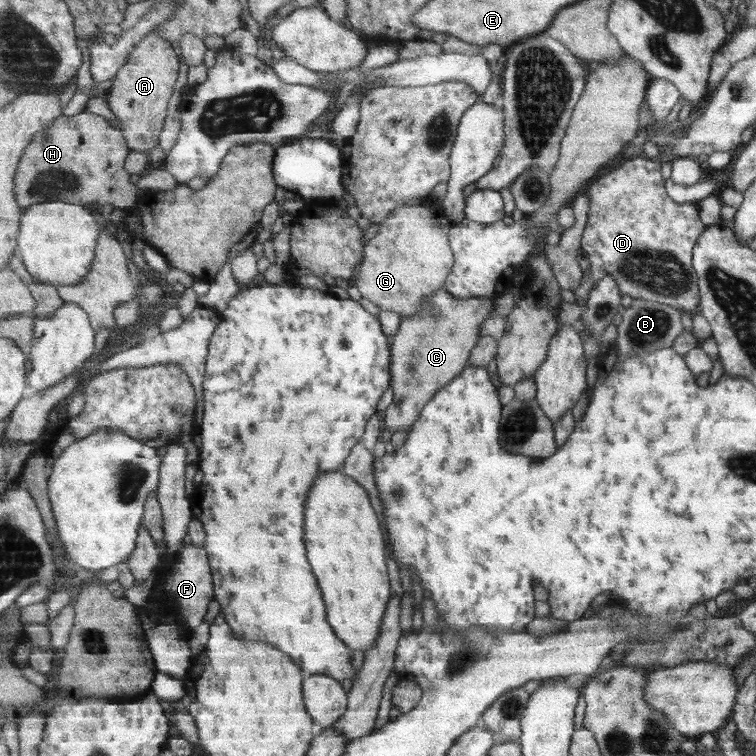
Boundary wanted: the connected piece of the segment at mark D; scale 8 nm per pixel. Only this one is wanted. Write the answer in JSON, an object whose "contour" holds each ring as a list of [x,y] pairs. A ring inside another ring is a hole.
{"contour":[[[633,156],[629,159],[621,161],[619,164],[614,165],[609,170],[597,175],[591,182],[589,182],[589,188],[587,188],[587,199],[589,199],[589,208],[587,212],[586,222],[582,235],[580,238],[580,248],[585,253],[589,266],[584,270],[580,283],[572,290],[575,303],[583,307],[584,302],[587,300],[590,288],[595,286],[595,283],[603,276],[608,274],[613,277],[617,290],[620,294],[627,294],[629,298],[638,298],[639,300],[651,300],[653,302],[659,302],[659,304],[666,304],[677,309],[682,313],[690,313],[695,310],[695,307],[699,302],[698,286],[696,283],[696,274],[692,269],[692,249],[697,242],[697,236],[703,232],[706,227],[698,218],[698,212],[695,204],[676,204],[673,200],[669,199],[664,190],[664,180],[661,178],[661,171],[659,171],[661,160],[659,159],[647,159],[645,156]]]}

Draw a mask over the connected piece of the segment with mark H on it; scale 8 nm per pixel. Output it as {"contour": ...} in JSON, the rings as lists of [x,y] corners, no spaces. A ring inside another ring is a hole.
{"contour":[[[87,111],[75,116],[61,115],[46,129],[40,130],[23,155],[22,166],[16,175],[17,204],[23,210],[43,202],[69,202],[93,209],[102,205],[112,205],[129,210],[138,204],[137,186],[131,182],[131,173],[126,160],[131,152],[124,131],[114,128],[111,121],[103,116]]]}

